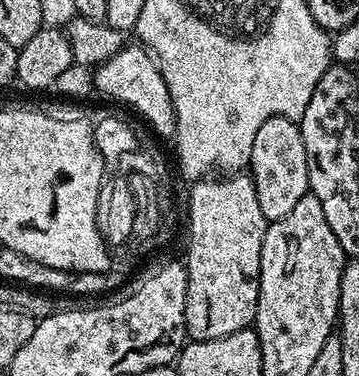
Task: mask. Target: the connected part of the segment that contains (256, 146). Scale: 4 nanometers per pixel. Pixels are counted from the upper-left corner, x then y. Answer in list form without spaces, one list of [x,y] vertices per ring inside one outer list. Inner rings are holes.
[[[284,116],[262,119],[256,140],[252,140],[252,152],[248,173],[256,184],[256,200],[260,200],[260,212],[264,212],[267,223],[280,220],[292,212],[300,196],[308,193],[308,152],[304,152],[304,136],[301,125]]]

